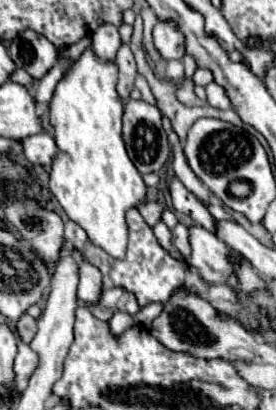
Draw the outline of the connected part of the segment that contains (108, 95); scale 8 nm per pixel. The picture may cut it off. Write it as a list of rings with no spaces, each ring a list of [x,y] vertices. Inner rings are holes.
[[[87,47],[77,61],[71,63],[63,79],[57,83],[57,89],[51,99],[51,125],[55,131],[57,155],[53,159],[51,175],[49,175],[49,191],[57,197],[59,205],[65,209],[67,217],[81,225],[89,239],[111,253],[113,257],[123,259],[127,247],[127,225],[125,225],[125,211],[129,207],[137,207],[147,193],[147,187],[133,167],[131,159],[127,157],[125,143],[121,139],[121,115],[123,115],[123,101],[117,93],[117,63],[115,61],[101,61],[93,47]]]

